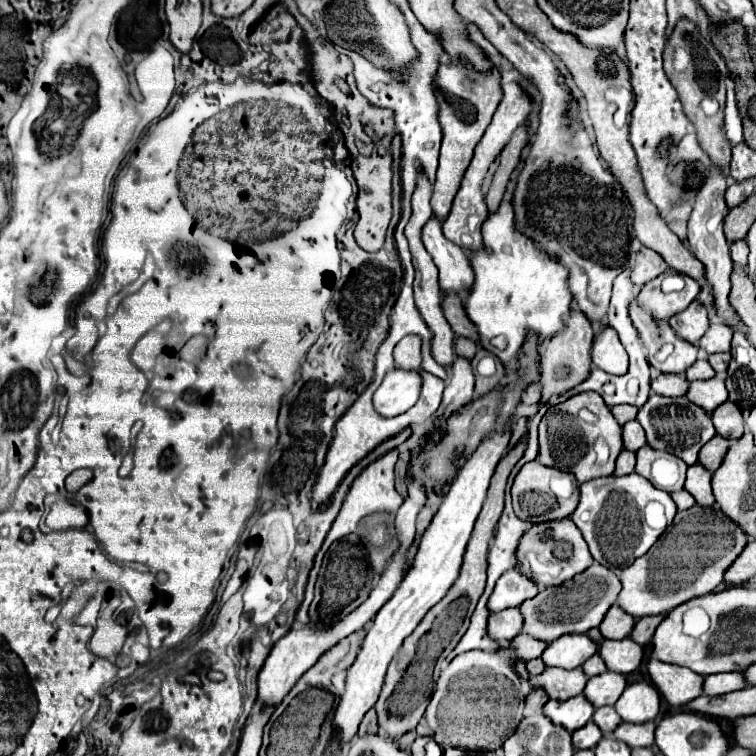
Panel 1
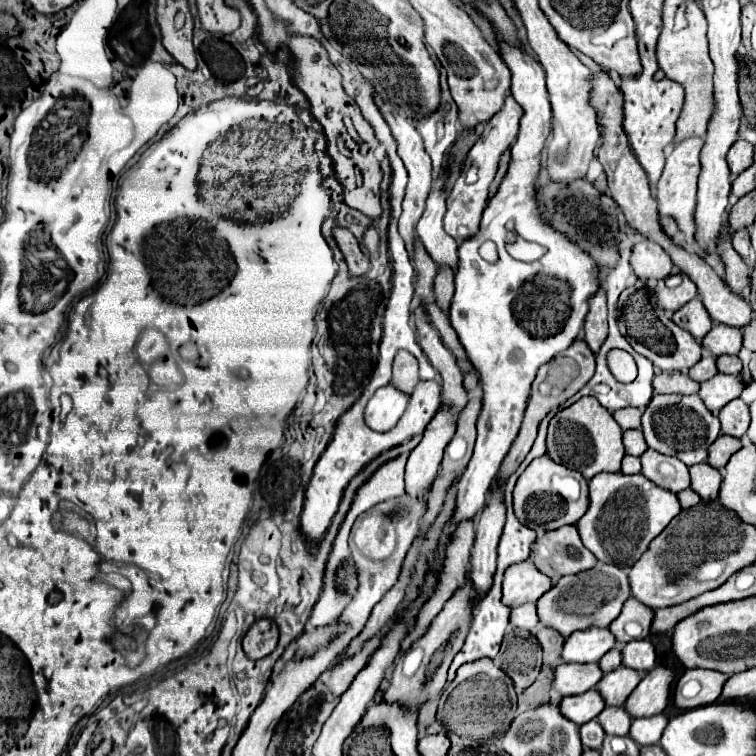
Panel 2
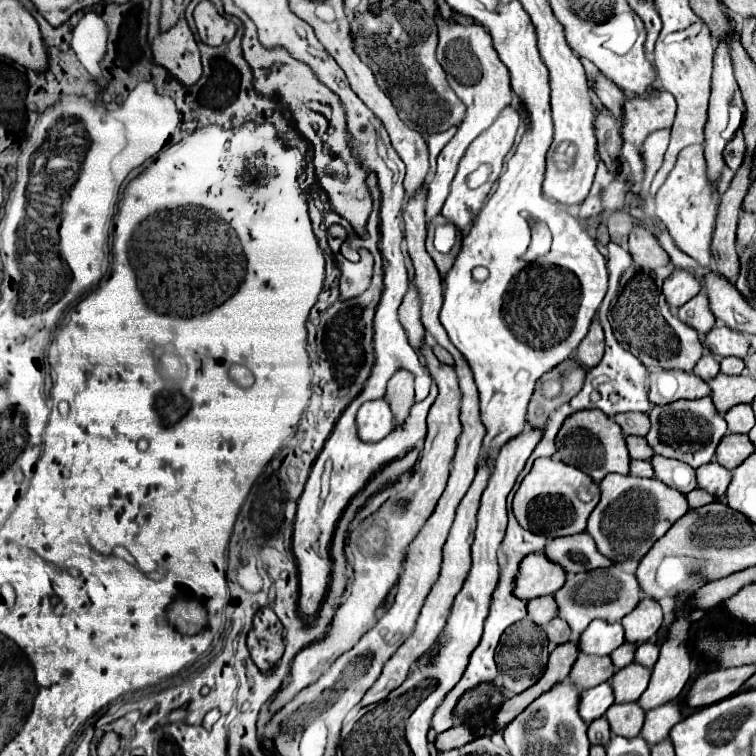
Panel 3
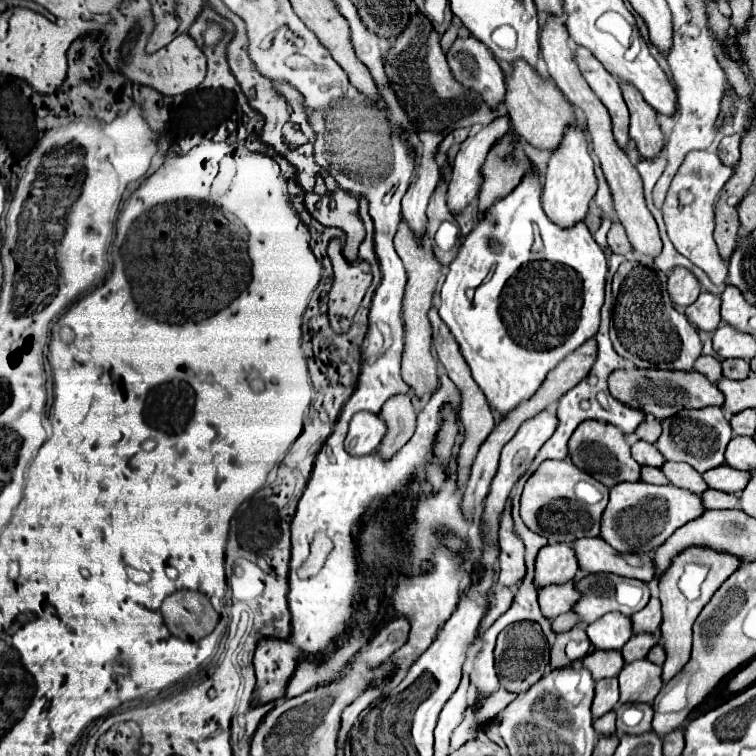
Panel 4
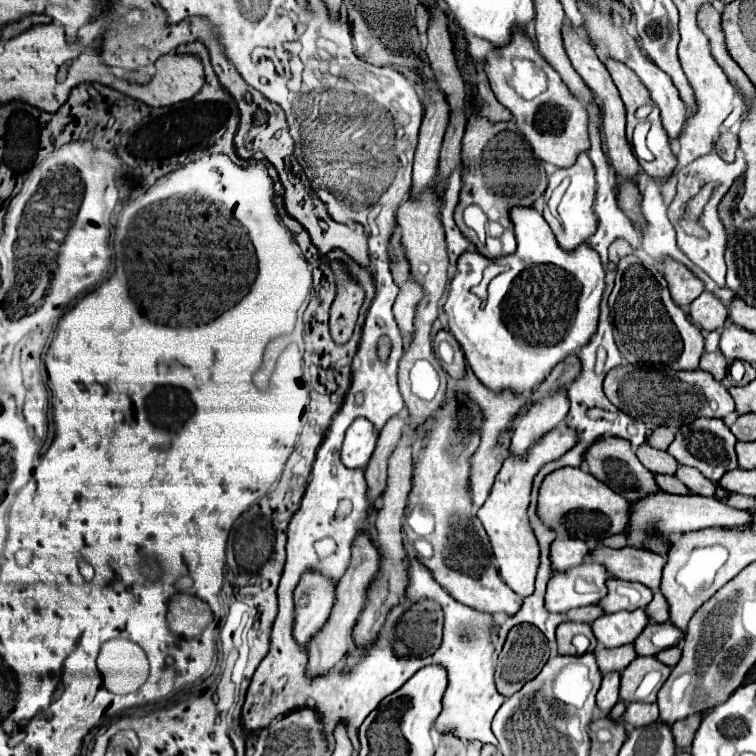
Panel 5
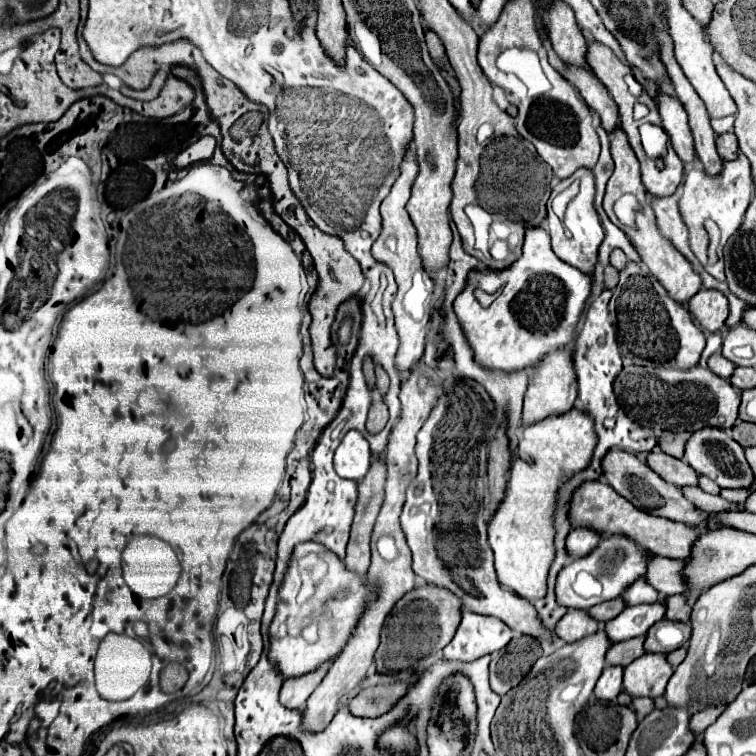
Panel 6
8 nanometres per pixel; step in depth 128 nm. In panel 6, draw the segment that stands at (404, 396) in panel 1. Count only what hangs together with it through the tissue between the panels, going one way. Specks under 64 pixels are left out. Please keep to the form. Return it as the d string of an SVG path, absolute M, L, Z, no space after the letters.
M350 430L334 454L334 468L338 476L360 482L370 468L370 444L358 432Z

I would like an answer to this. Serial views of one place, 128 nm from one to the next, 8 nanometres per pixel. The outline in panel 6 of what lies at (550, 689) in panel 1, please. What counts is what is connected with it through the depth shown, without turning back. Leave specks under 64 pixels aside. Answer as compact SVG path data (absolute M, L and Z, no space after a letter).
M644 636L640 638L632 638L632 640L626 640L626 642L620 642L620 644L612 644L606 652L606 664L608 666L628 666L632 660L636 660L638 656L644 654Z

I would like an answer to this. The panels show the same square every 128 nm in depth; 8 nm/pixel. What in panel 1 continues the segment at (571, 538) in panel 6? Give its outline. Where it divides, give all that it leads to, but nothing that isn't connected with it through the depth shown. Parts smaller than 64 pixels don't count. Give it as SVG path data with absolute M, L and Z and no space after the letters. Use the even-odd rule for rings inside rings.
M512 568L498 578L492 590L492 596L488 598L488 610L500 612L502 608L520 606L524 600L534 598L536 594L538 594L536 584L532 584L532 580L528 580L526 576L520 576L516 568ZM500 604L508 604L508 606L500 606Z

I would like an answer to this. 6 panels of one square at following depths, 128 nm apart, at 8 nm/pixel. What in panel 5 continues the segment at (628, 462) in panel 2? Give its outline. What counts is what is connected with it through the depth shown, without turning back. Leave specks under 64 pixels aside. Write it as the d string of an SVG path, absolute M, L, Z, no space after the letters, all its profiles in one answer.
M656 474L654 480L656 480L658 488L664 490L664 492L672 492L672 494L688 494L690 492L688 488L684 488L684 484L680 484L680 480L676 480L676 476Z

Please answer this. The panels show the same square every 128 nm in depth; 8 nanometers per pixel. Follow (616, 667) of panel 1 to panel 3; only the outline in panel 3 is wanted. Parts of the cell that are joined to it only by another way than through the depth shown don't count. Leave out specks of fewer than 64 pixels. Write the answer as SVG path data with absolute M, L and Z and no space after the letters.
M644 642L644 644L638 644L636 646L636 654L634 654L634 662L646 666L646 668L652 668L658 660L658 646L652 644L652 642Z

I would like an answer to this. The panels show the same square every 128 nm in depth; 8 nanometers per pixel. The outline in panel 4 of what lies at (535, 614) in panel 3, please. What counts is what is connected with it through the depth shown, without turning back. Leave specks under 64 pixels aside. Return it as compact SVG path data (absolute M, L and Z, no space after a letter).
M574 582L568 584L552 584L548 588L538 590L538 602L542 616L554 620L556 616L568 612L578 600L578 592L574 590Z

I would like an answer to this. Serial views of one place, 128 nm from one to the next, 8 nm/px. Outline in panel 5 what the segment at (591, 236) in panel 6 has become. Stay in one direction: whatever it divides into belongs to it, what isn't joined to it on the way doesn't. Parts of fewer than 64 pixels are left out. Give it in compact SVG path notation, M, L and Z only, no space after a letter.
M580 152L576 162L568 168L558 168L550 180L548 180L548 188L552 188L552 184L560 184L560 180L564 178L570 178L570 186L560 202L560 220L552 218L550 212L544 212L544 218L550 222L554 234L556 234L556 240L560 242L560 246L564 250L572 250L576 248L578 244L586 242L588 236L592 234L592 230L596 230L596 216L592 212L592 204L594 204L594 194L596 194L596 180L594 180L594 166L588 158L586 152Z

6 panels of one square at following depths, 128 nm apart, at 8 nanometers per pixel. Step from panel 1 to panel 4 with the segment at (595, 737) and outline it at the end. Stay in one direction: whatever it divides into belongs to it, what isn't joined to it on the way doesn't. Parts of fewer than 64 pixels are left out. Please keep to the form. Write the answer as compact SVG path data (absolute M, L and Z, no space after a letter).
M608 712L606 716L594 720L594 730L596 730L598 734L602 734L602 736L612 736L612 734L616 732L614 724L616 724L616 714L614 714L614 712Z

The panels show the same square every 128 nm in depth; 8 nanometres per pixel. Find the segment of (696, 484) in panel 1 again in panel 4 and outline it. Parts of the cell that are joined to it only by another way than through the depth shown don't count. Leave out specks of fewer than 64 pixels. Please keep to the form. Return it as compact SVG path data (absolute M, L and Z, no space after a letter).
M722 464L718 468L704 472L702 478L708 484L708 488L728 492L728 494L736 494L736 492L744 490L744 484L748 482L748 472L740 472L740 470L734 470L730 466Z

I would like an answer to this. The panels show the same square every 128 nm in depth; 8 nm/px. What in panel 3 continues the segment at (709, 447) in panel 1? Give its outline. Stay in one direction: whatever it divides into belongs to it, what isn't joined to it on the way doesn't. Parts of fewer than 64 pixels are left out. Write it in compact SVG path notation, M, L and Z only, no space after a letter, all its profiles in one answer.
M728 434L720 440L720 444L716 448L716 462L720 466L732 470L752 450L754 450L754 444L750 442L750 438L746 434Z

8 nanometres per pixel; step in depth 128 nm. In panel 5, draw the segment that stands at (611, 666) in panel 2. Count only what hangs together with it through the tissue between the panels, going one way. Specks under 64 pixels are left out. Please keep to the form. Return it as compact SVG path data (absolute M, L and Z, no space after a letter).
M650 622L650 624L642 630L642 634L634 640L634 650L636 650L638 656L654 656L656 652L660 652L660 648L652 644L652 636L654 636L656 628L658 628L658 626Z

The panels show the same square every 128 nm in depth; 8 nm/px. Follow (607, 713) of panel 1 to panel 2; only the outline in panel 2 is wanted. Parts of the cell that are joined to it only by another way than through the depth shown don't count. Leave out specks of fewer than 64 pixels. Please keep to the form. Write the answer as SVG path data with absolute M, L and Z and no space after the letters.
M606 706L598 714L598 722L600 722L600 726L604 728L606 734L610 734L610 736L626 736L632 718L628 716L628 712L622 706L618 706L618 708Z

